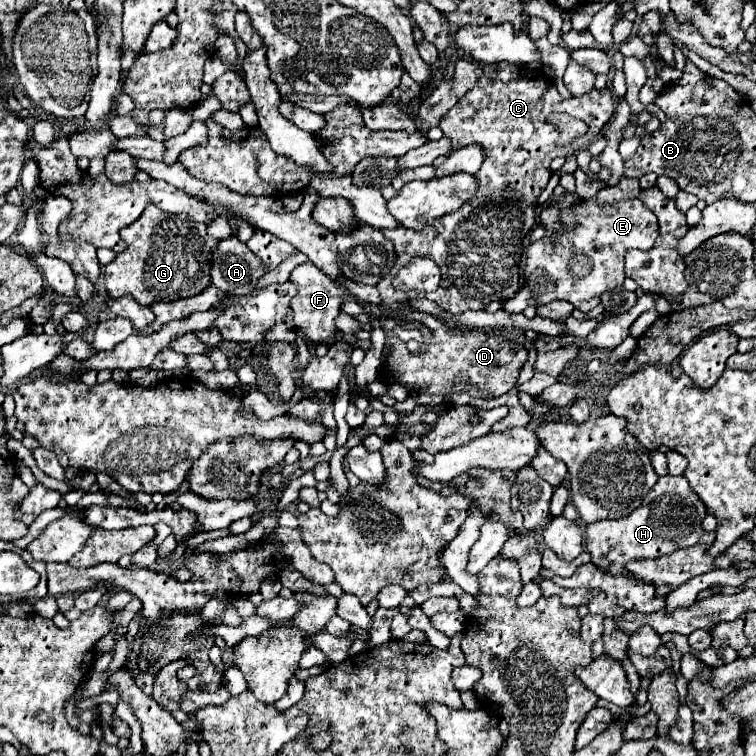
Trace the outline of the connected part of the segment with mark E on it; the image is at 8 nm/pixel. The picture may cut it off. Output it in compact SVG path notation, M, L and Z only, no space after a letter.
M597 197L577 203L577 227L561 235L547 235L527 247L524 267L525 283L517 295L503 303L507 313L521 313L525 307L551 303L555 299L569 301L575 309L587 313L597 307L601 293L623 283L623 255L627 249L653 247L659 227L655 215L639 199L623 199L617 203L599 203Z

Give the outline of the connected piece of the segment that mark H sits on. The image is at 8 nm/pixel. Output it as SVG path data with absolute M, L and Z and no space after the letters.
M665 475L661 477L649 495L643 499L641 507L635 509L625 519L607 519L587 525L585 545L593 557L593 563L599 569L607 569L609 573L629 575L625 571L625 563L631 559L653 559L675 549L693 547L703 535L701 521L707 515L701 499L691 491L685 477Z

